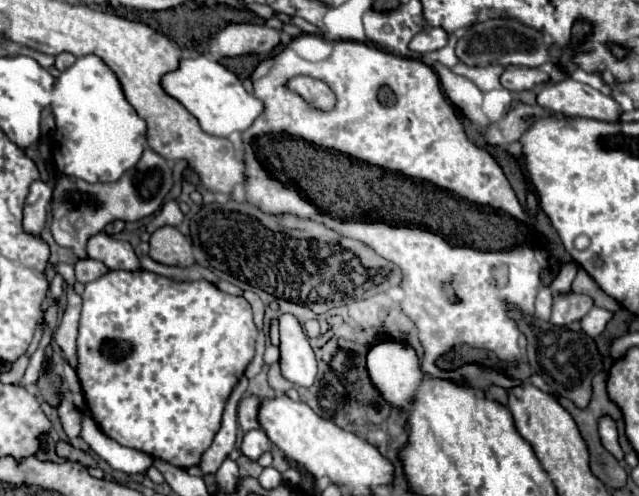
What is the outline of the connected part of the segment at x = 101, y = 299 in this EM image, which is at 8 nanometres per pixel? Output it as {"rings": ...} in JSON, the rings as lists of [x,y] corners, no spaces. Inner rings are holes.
{"rings":[[[115,270],[107,272],[95,282],[89,282],[85,286],[85,292],[81,294],[83,298],[83,310],[81,310],[81,320],[79,320],[79,336],[77,336],[77,356],[79,356],[79,366],[77,366],[77,376],[79,382],[85,390],[85,400],[89,404],[89,410],[93,412],[93,420],[99,424],[101,432],[121,446],[141,450],[153,458],[161,458],[173,466],[179,468],[189,468],[199,464],[201,454],[211,446],[213,436],[219,430],[221,424],[221,414],[225,408],[225,402],[233,390],[233,386],[239,382],[243,376],[247,364],[251,362],[255,354],[255,340],[259,336],[257,326],[253,324],[253,314],[251,306],[245,298],[231,296],[221,292],[217,286],[197,280],[197,282],[175,282],[165,276],[157,276],[147,270],[135,270],[135,272],[125,272],[125,270]]]}

